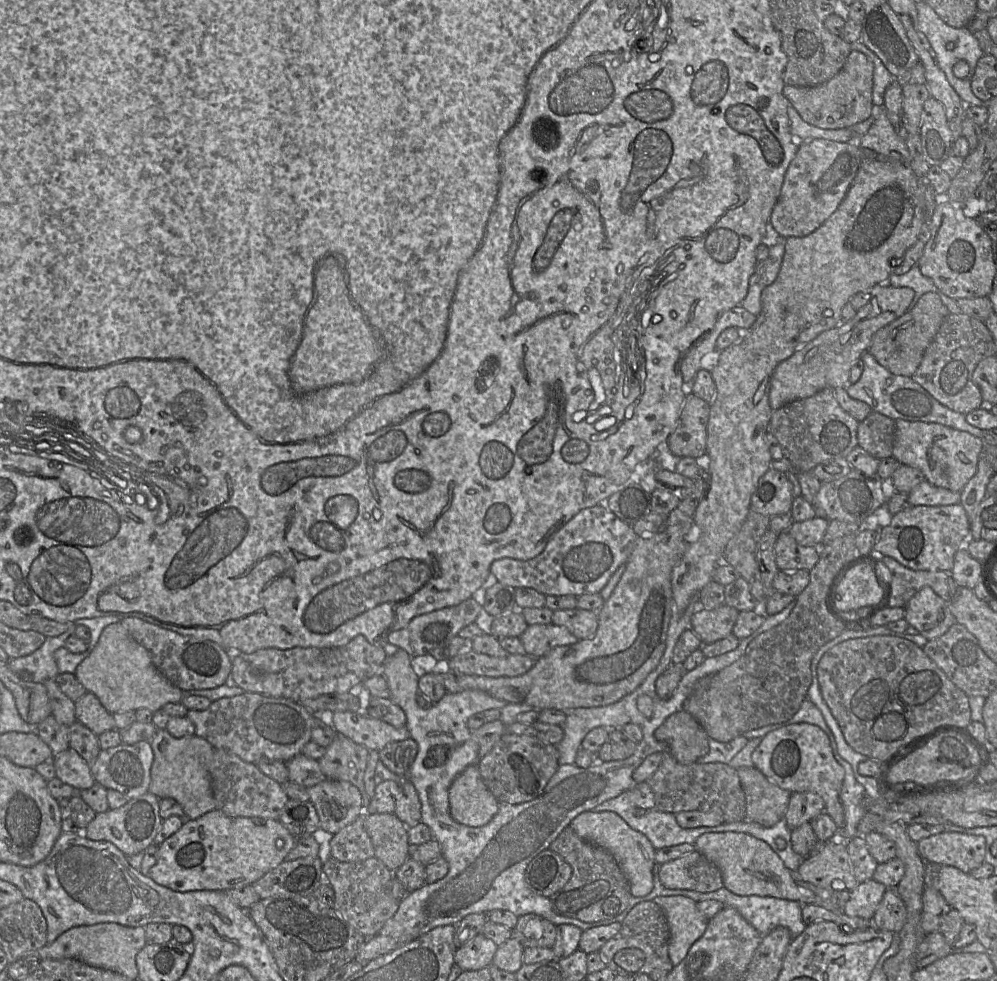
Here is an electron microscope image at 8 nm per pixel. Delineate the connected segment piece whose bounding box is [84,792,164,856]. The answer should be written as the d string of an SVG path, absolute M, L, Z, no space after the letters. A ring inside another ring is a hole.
M148 792L141 796L131 798L120 808L97 813L96 817L89 823L84 831L87 838L96 841L109 841L126 856L131 856L145 851L154 843L155 837L161 830L163 820L160 815L158 797Z

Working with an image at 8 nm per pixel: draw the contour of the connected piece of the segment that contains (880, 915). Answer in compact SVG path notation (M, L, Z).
M886 889L871 923L880 929L899 933L907 920L907 908L896 889Z

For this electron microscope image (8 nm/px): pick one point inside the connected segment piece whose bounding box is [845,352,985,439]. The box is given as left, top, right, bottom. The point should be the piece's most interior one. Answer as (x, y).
(898, 397)

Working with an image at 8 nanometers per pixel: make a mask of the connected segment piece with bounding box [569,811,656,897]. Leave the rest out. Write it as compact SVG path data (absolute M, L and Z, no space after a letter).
M586 811L570 823L575 833L585 841L609 851L626 876L631 894L634 897L648 895L653 889L652 869L655 864L655 851L648 838L632 829L619 815L611 811Z

